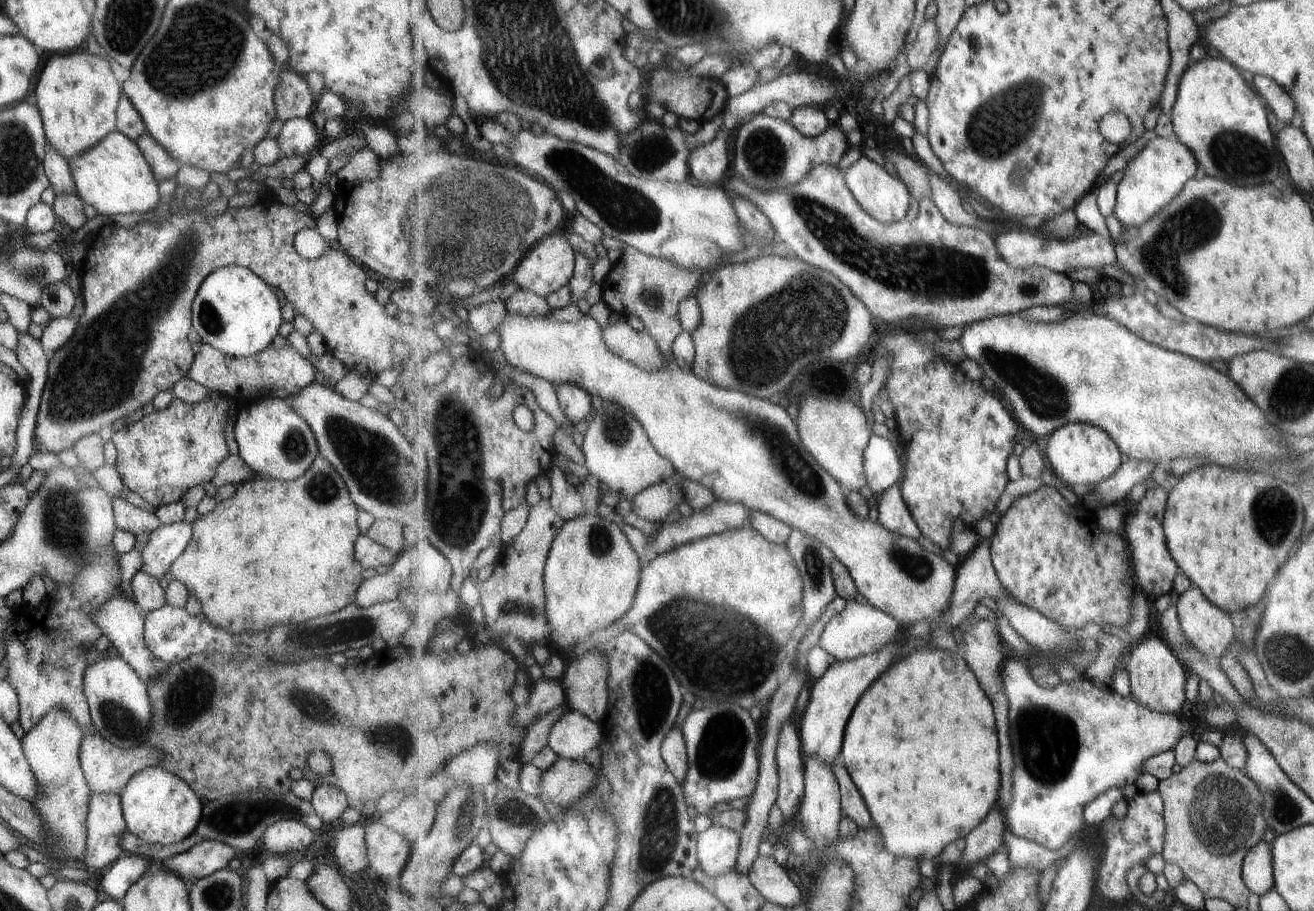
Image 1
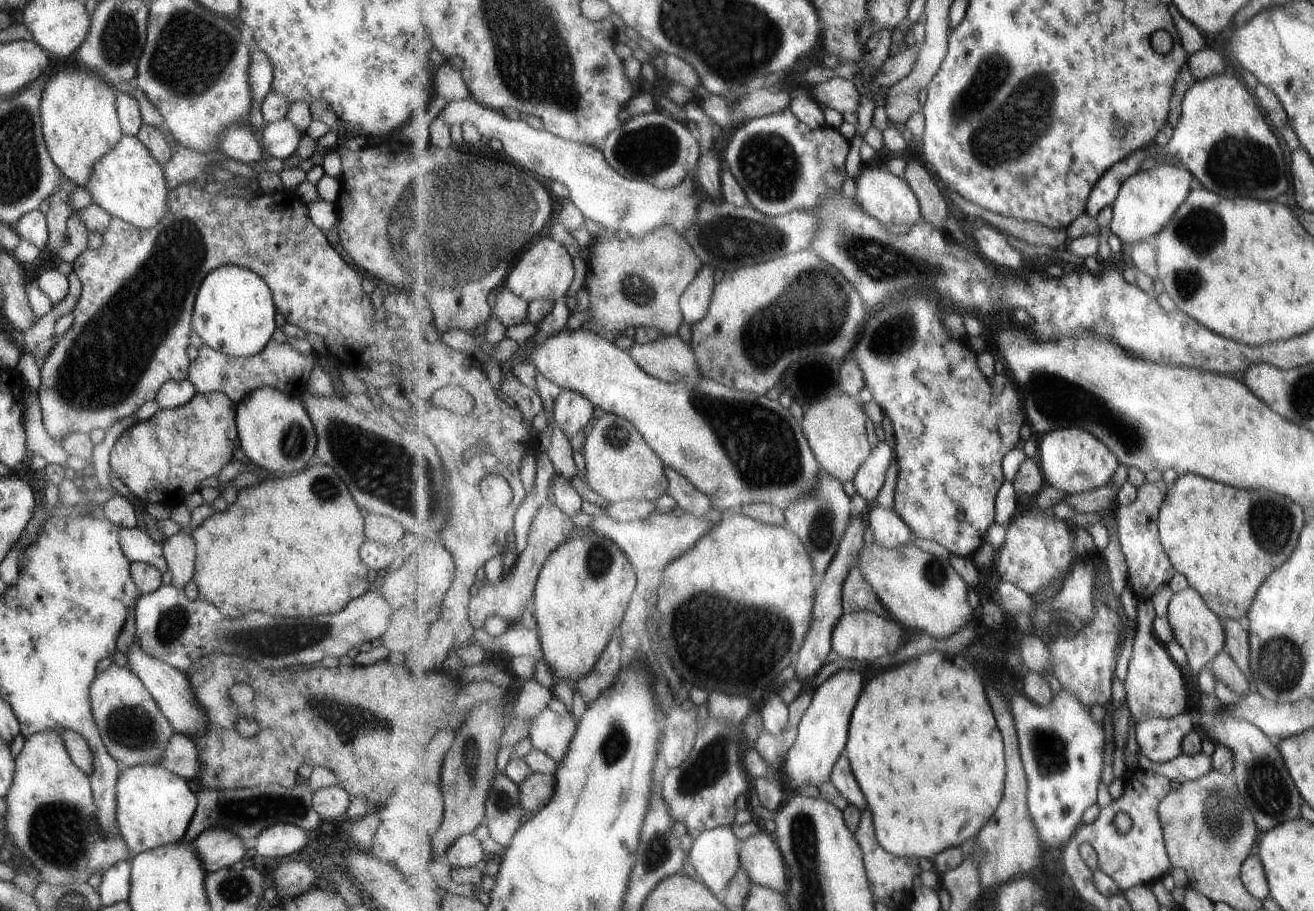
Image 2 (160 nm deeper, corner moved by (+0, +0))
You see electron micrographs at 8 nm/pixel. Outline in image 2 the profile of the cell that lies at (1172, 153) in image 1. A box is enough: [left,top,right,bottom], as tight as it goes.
[1110,160,1192,246]

